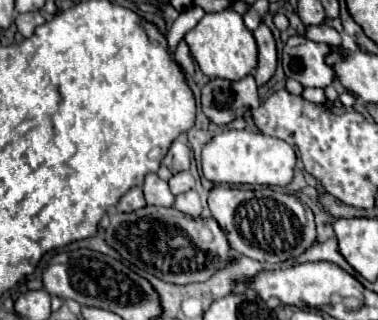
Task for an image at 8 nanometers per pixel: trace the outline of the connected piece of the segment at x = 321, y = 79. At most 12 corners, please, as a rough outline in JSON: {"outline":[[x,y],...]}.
{"outline":[[290,36],[284,74],[302,86],[326,88],[336,78],[326,64],[332,46]]}

